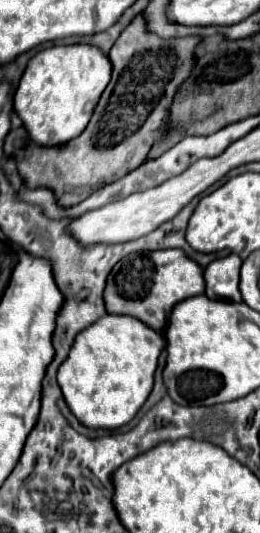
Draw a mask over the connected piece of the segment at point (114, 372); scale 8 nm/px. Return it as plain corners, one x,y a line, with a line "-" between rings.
104,315
100,321
78,333
68,353
68,359
58,369
58,385
80,423
84,423
86,427
102,429
116,429
130,423
154,387
154,371
158,367
158,357
162,349
164,337
152,327
146,327
146,323
142,323
140,319
134,319
132,315

